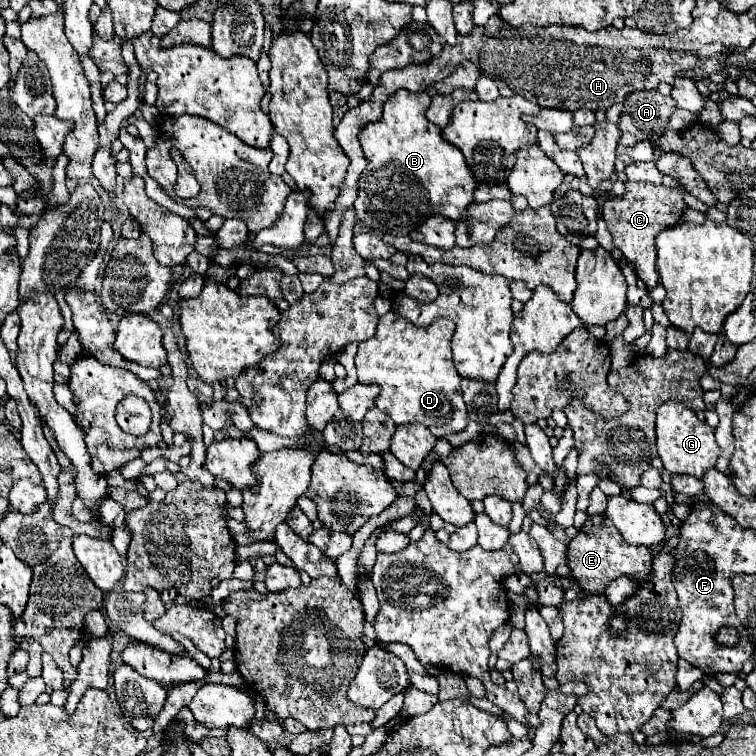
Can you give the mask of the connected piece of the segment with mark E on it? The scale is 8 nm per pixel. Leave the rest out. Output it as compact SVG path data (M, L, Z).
M588 516L578 536L568 544L570 574L580 584L580 588L588 594L602 594L604 588L620 576L634 578L640 584L648 582L652 576L652 560L654 554L646 546L626 544L606 516Z

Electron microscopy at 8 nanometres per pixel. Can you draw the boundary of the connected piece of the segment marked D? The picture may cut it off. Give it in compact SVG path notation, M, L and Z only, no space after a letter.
M394 312L382 316L376 334L360 342L356 354L358 382L380 386L376 408L396 424L420 422L438 438L462 432L468 424L468 410L460 390L462 378L452 364L452 334L454 322L446 318L438 318L430 326L420 328L402 316L394 316Z

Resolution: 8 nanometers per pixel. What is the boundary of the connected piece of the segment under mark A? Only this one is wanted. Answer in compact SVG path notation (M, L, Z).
M657 90L630 94L624 100L624 108L620 112L620 144L634 146L636 142L650 142L650 138L660 136L668 126L668 118L674 106L676 102L672 98L664 98Z

